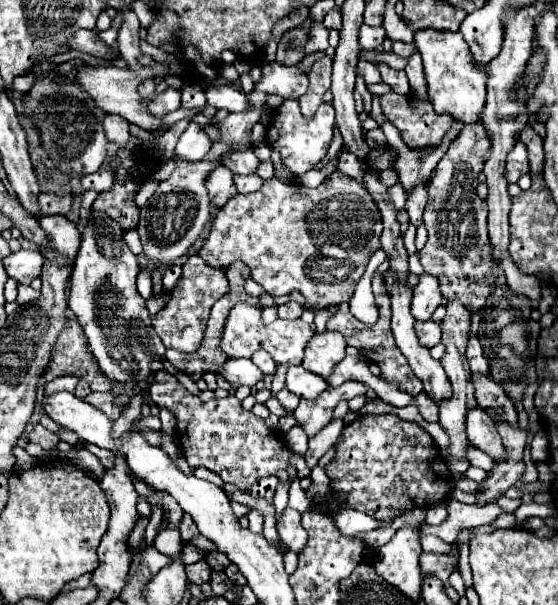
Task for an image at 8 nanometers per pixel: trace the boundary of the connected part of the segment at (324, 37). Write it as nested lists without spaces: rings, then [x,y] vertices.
[[[312,22],[308,40],[304,44],[304,58],[314,52],[324,52],[328,48],[328,28],[324,28],[322,22]]]

